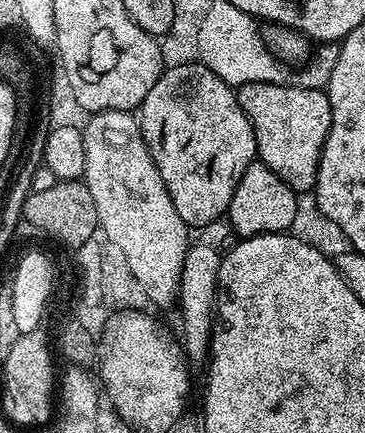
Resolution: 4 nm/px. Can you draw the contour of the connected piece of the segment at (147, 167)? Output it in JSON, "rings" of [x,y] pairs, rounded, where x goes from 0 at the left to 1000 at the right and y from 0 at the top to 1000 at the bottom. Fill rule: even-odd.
{"rings":[[[271,256],[238,275],[247,277],[225,293],[236,383],[230,420],[241,427],[241,446],[252,446],[252,464],[263,464],[263,501],[277,540],[340,584],[348,619],[378,654],[386,679],[433,709],[455,709],[463,700],[468,707],[488,688],[493,630],[526,559],[523,536],[493,492],[482,492],[471,455],[460,455],[460,436],[416,372],[411,346],[400,342],[386,282],[353,256]]]}

